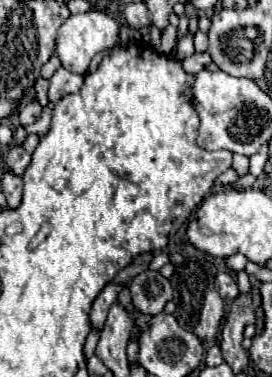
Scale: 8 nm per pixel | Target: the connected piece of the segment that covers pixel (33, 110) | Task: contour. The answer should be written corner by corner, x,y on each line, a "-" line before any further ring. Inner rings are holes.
35,100
29,102
29,104
25,104
25,106
19,110
19,122
21,122
21,126
33,124
33,122
35,122
35,116
39,116
41,110
43,110
43,108
41,108

